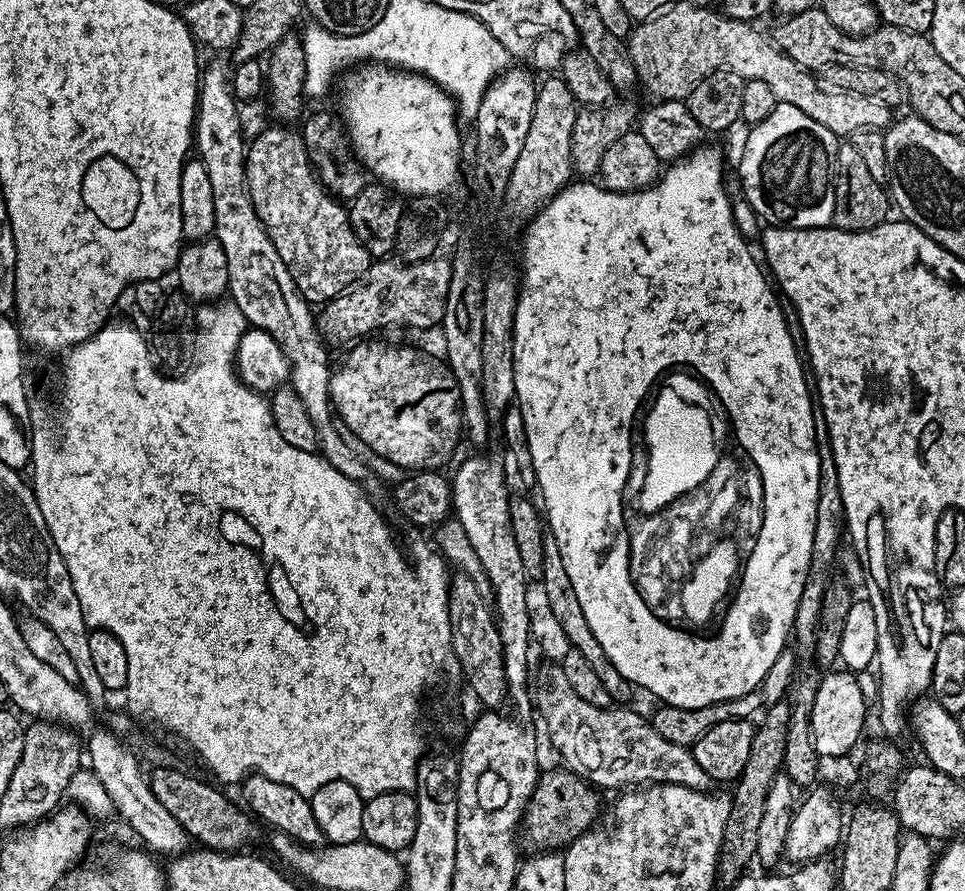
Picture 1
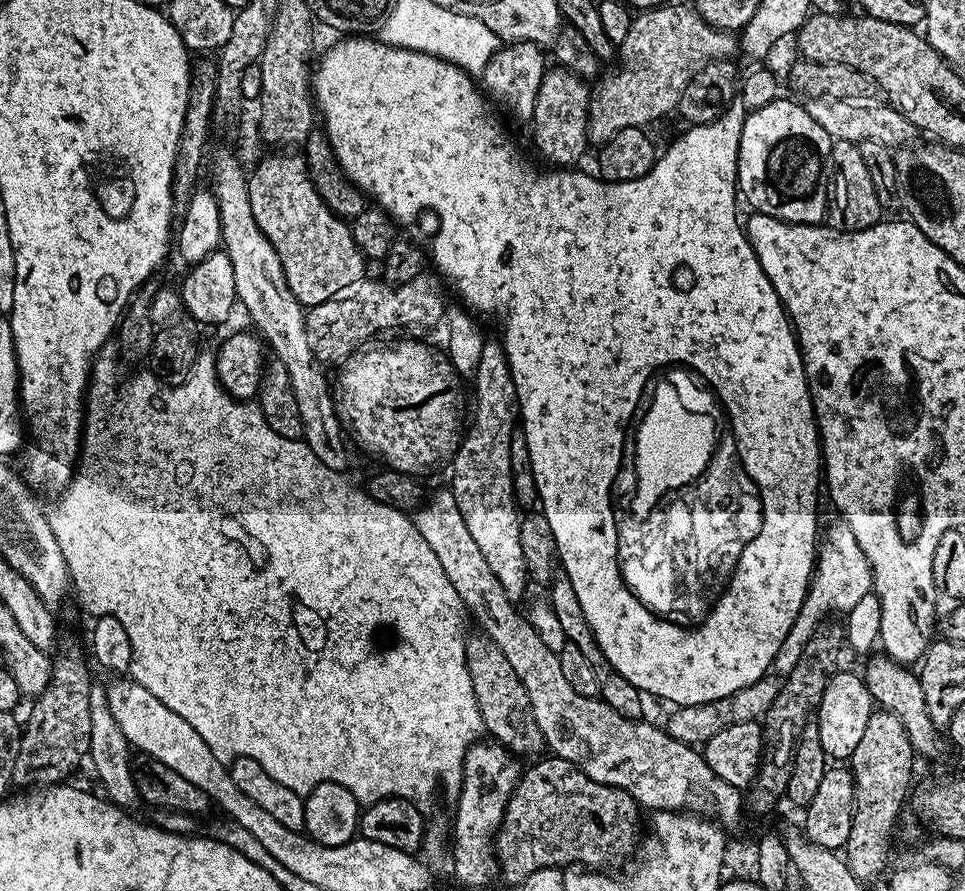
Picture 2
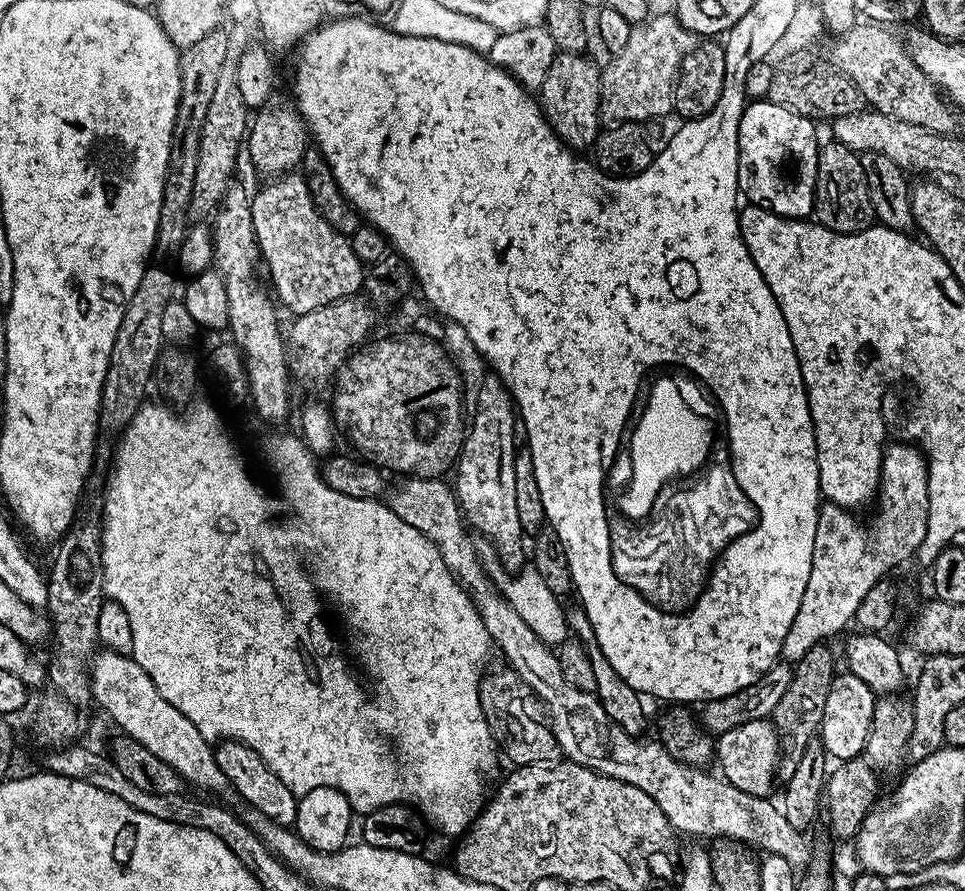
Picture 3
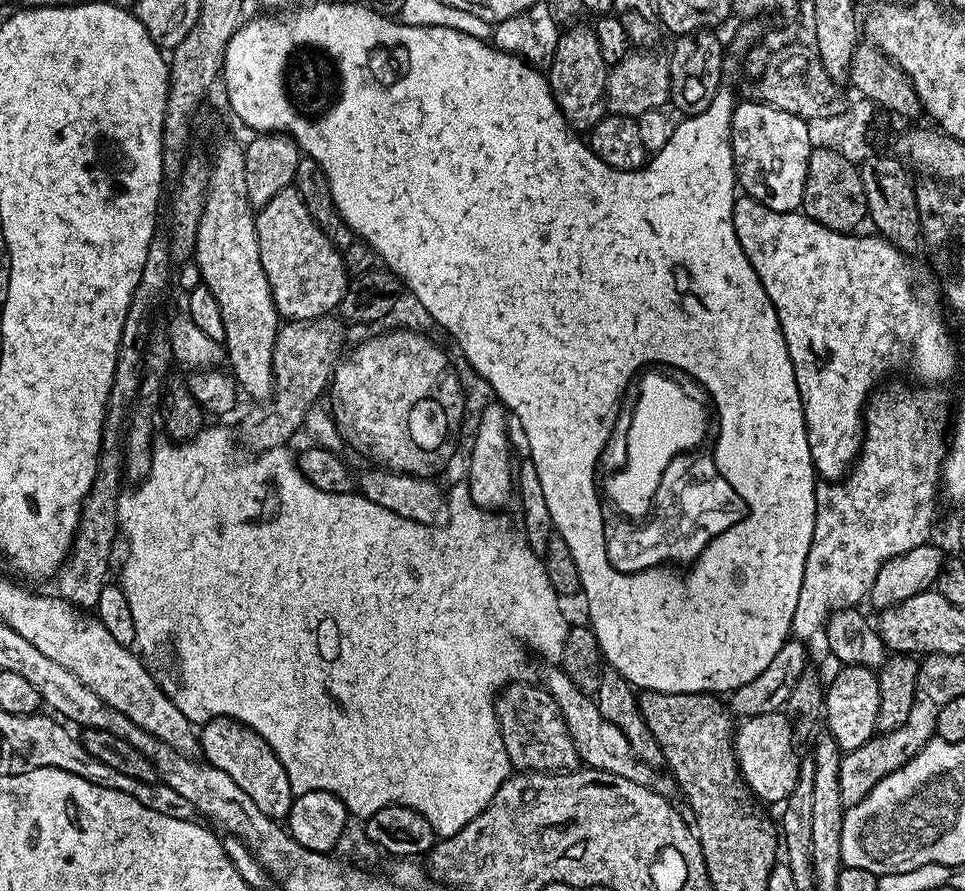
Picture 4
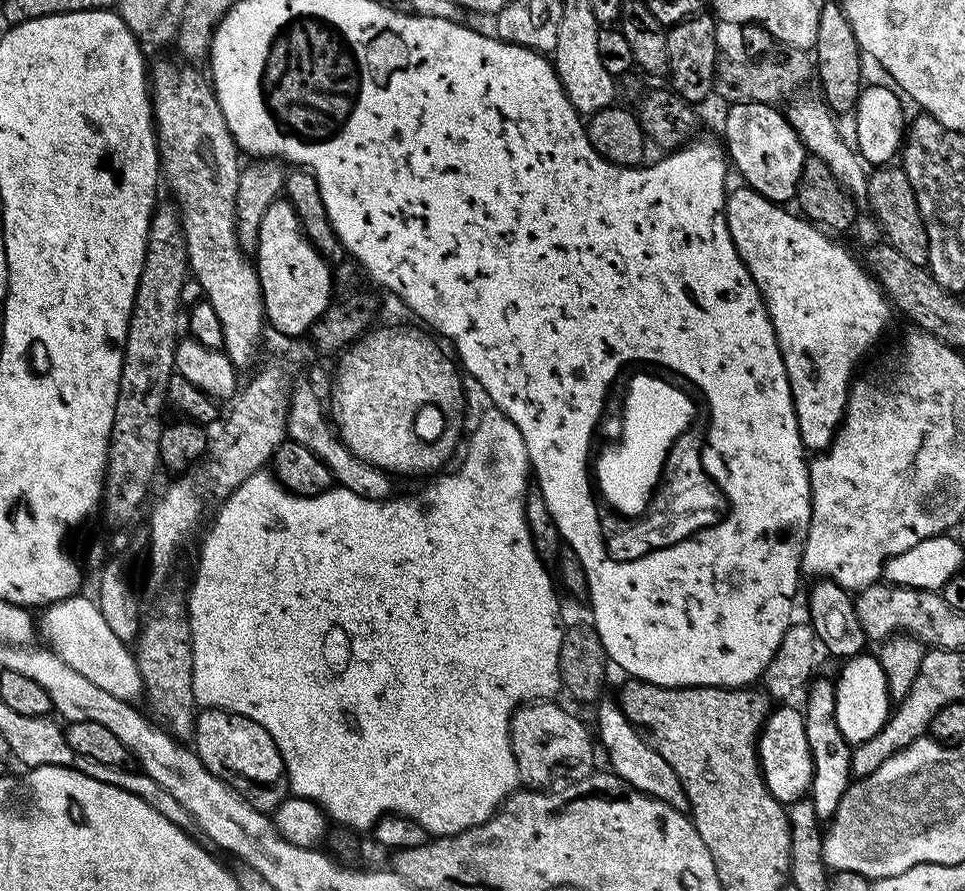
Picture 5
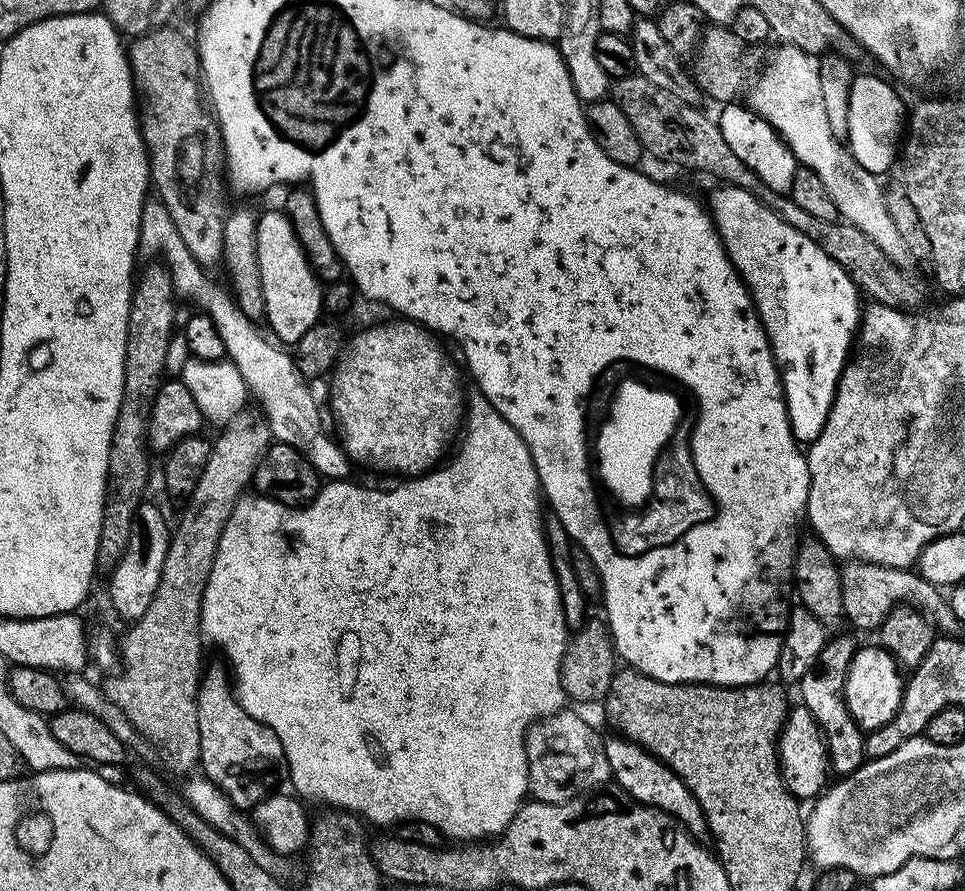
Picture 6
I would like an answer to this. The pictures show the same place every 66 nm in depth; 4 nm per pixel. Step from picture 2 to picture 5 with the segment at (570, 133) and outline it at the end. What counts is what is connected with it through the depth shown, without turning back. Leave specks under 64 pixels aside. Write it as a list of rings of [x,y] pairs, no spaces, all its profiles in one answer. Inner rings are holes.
[[[571,3],[565,7],[558,26],[558,46],[554,53],[556,73],[562,82],[562,90],[566,90],[566,98],[570,98],[574,110],[584,118],[603,108],[613,107],[615,100],[612,99],[616,96],[617,77],[608,73],[606,66],[602,66],[602,57],[598,55],[600,27],[602,25],[594,18],[594,10]]]

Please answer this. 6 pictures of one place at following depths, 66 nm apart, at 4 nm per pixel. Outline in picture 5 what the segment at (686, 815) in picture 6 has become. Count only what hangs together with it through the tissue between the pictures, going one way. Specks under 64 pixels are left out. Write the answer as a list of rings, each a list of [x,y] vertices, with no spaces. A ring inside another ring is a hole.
[[[609,698],[601,699],[599,703],[595,705],[595,708],[597,707],[596,708],[596,728],[597,729],[595,728],[595,731],[598,733],[598,740],[599,740],[599,743],[602,745],[602,748],[603,748],[602,743],[604,743],[604,748],[606,751],[608,751],[608,760],[610,763],[612,763],[612,764],[609,764],[611,771],[615,772],[617,776],[622,777],[624,781],[627,782],[629,786],[631,786],[631,788],[636,788],[638,789],[639,792],[645,792],[646,795],[653,796],[654,799],[661,800],[662,802],[666,802],[667,804],[669,804],[670,806],[674,806],[675,808],[678,808],[681,810],[687,809],[688,800],[684,796],[684,791],[682,790],[682,786],[680,785],[680,779],[678,778],[678,774],[674,774],[674,770],[670,770],[670,762],[666,762],[666,758],[662,758],[662,754],[658,754],[658,750],[654,750],[651,744],[649,744],[648,741],[644,739],[643,732],[641,732],[640,729],[636,728],[630,722],[630,718],[626,718],[626,714],[623,712],[622,709],[620,709],[619,703],[617,703],[615,699],[612,699],[612,700],[608,700],[608,699]]]

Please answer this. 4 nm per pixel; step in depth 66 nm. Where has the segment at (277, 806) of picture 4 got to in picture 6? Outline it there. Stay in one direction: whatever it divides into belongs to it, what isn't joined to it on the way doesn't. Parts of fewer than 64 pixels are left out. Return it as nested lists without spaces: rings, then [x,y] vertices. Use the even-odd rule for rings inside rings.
[[[223,663],[216,664],[213,668],[205,667],[200,678],[198,690],[198,738],[200,739],[200,762],[199,771],[214,786],[218,786],[228,796],[229,802],[241,810],[257,808],[261,802],[280,784],[280,779],[286,773],[284,751],[282,742],[278,742],[278,734],[270,730],[262,722],[250,718],[246,710],[236,700],[234,681],[229,669]]]

